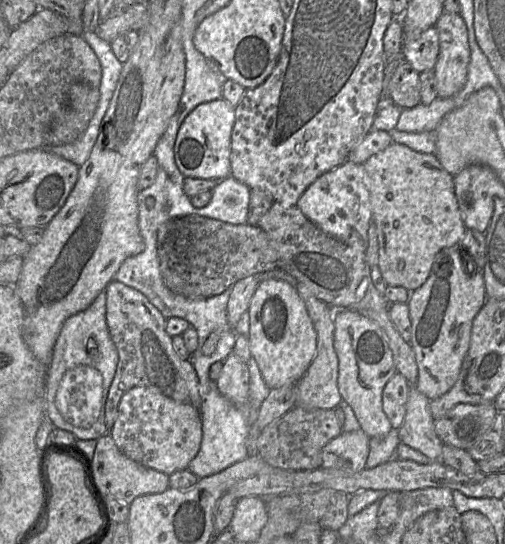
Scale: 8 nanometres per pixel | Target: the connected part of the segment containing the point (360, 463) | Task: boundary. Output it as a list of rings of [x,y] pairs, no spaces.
[[[358,429],[352,432],[341,432],[336,438],[329,441],[322,449],[343,463],[351,471],[358,472],[366,468],[369,453],[369,437]]]

